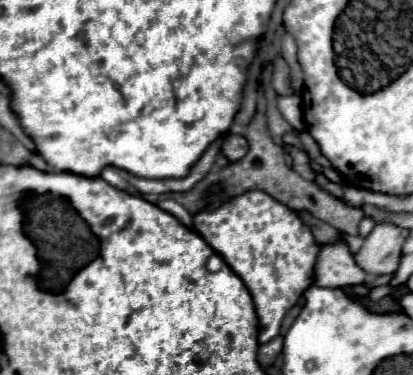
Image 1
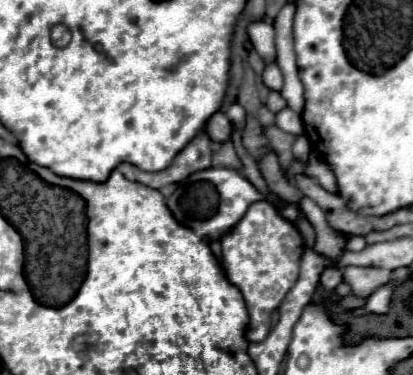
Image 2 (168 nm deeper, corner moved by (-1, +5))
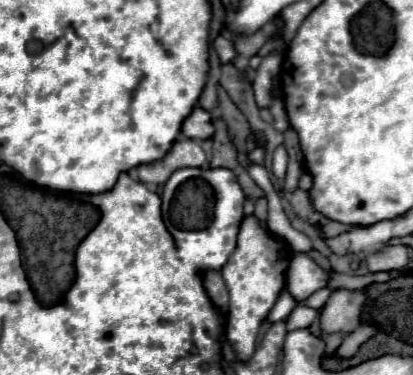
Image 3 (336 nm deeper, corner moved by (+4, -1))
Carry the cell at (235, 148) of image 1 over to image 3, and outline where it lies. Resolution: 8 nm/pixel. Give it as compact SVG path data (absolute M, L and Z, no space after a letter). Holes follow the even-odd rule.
M194 107L190 117L182 125L182 133L190 139L212 139L214 137L212 115L202 107Z

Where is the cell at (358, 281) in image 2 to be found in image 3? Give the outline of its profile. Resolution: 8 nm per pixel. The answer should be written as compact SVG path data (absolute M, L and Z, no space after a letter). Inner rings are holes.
M366 289L332 291L320 315L320 329L324 333L334 333L334 331L350 333L360 323L364 301L366 301Z

